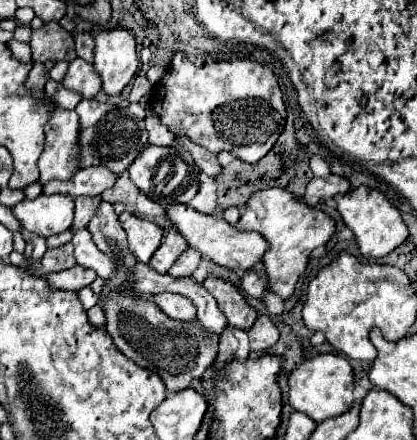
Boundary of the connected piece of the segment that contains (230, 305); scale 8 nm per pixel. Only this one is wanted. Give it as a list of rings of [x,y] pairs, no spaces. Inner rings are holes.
[[[208,277],[204,281],[204,287],[214,295],[214,299],[218,301],[220,311],[226,315],[228,323],[232,327],[238,329],[250,329],[258,317],[256,309],[250,307],[244,299],[244,295],[238,291],[236,285],[224,281],[224,279],[216,279],[216,277]]]

